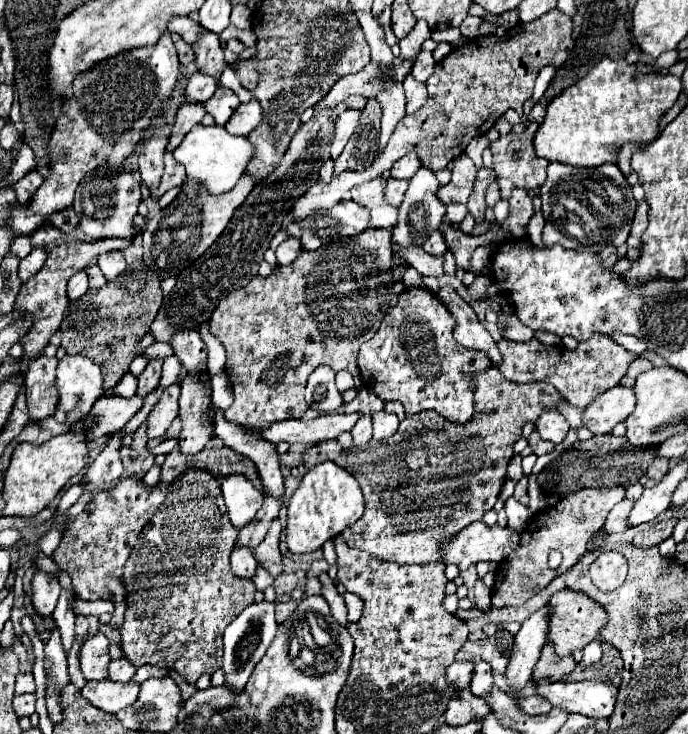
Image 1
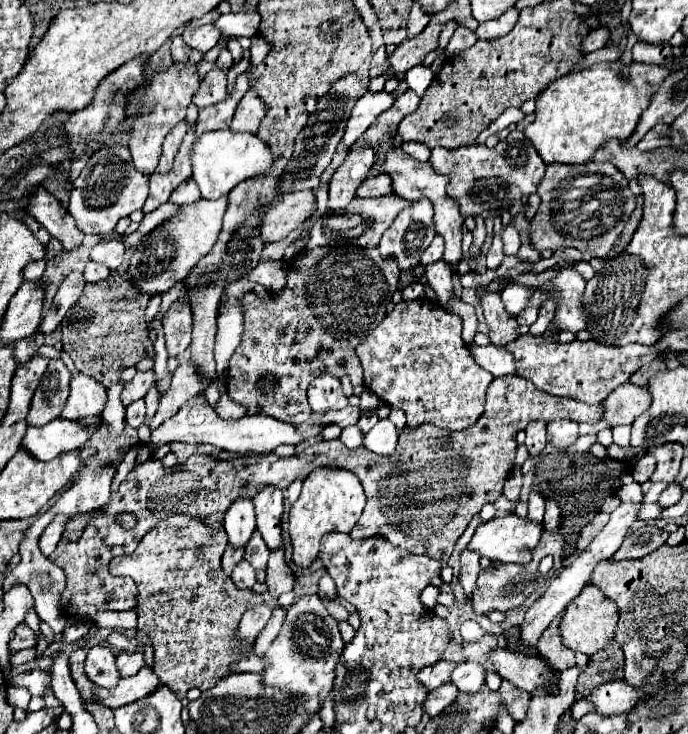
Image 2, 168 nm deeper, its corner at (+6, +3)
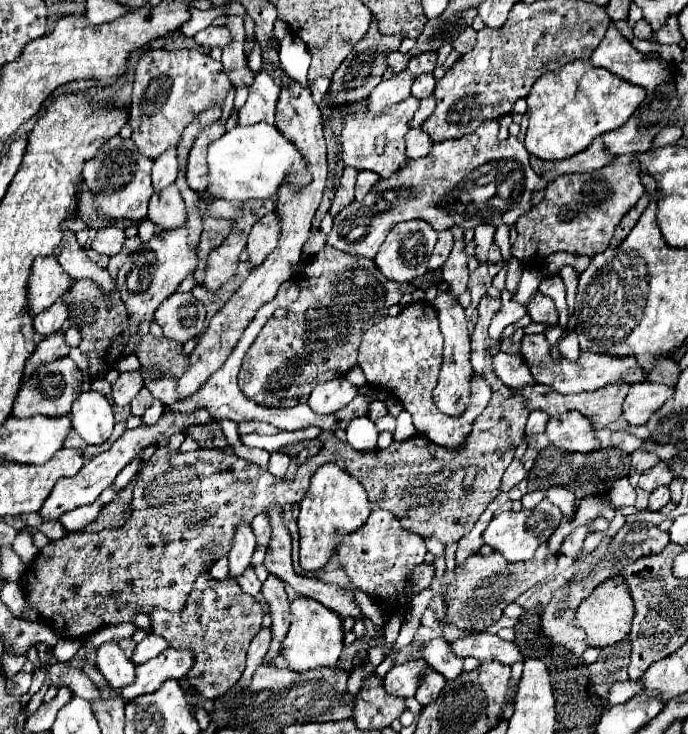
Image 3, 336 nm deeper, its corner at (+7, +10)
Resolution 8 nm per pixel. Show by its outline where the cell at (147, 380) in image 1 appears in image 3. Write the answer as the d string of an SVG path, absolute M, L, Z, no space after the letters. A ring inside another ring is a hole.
M131 371L131 373L121 373L117 383L113 385L111 399L115 405L125 407L131 403L131 399L145 387L143 383L143 373L141 371Z

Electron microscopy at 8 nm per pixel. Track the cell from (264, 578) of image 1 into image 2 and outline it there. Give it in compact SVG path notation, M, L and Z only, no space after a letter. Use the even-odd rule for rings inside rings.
M256 530L250 538L250 542L246 544L246 552L244 552L244 560L248 560L256 570L260 568L266 568L266 562L268 562L268 556L270 556L270 550L266 546L266 542L262 540L260 532Z

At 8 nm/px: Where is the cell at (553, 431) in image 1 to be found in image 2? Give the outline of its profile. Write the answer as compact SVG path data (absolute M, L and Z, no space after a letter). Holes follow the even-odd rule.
M554 420L548 424L548 442L556 448L568 448L578 440L578 424L572 420Z

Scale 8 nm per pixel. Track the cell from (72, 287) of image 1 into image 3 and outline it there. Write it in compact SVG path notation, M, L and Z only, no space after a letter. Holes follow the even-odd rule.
M59 297L45 313L39 313L33 319L33 329L41 335L51 335L55 331L59 331L59 327L63 325L63 321L67 319L67 305L65 305L65 297Z

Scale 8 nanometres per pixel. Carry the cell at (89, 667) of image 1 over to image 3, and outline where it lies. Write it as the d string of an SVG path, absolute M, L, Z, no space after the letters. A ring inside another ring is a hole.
M103 643L95 651L95 667L103 673L113 689L121 689L133 683L135 665L125 657L117 643Z

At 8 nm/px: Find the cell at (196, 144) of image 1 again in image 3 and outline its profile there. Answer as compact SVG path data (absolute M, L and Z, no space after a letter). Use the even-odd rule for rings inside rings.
M257 123L251 127L237 125L213 141L207 153L207 169L207 195L227 201L267 199L279 189L279 185L283 185L285 179L289 179L295 187L303 187L311 181L301 153L281 135L275 125L267 123Z

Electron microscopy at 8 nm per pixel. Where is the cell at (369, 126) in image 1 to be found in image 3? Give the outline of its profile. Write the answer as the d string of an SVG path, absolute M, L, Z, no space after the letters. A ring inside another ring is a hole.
M345 167L343 175L341 175L341 185L335 193L335 199L333 199L333 205L329 209L329 213L335 217L345 205L349 205L353 201L353 191L355 191L355 181L357 181L357 175L359 171L353 169L353 167Z

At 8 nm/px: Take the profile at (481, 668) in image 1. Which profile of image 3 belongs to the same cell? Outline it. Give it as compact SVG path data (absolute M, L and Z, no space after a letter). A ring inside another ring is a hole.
M445 639L427 641L423 649L423 659L445 679L455 679L463 673L463 659L453 655L453 649Z

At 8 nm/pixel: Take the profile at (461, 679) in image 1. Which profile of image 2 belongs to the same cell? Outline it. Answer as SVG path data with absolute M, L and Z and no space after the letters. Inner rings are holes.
M440 660L440 662L430 664L430 666L426 666L426 668L420 670L420 672L418 672L418 682L420 682L426 690L434 690L434 688L438 688L438 686L450 682L450 674L452 674L454 668L456 668L454 662L444 662L444 660Z

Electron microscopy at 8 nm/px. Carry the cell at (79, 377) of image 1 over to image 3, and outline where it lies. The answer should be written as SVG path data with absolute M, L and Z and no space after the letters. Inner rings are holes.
M93 389L81 393L75 399L69 419L73 423L73 429L79 433L79 437L89 445L99 445L107 441L115 425L109 397Z

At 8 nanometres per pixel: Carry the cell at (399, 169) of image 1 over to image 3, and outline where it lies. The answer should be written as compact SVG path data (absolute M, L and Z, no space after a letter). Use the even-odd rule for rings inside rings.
M409 129L405 137L405 145L407 145L407 157L419 159L419 157L429 155L433 141L429 139L429 135L423 129Z

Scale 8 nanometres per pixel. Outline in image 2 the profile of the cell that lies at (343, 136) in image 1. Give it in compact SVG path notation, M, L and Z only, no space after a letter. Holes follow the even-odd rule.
M366 92L352 110L352 118L348 120L348 128L342 138L344 146L350 148L356 142L356 138L360 138L374 124L378 116L394 104L394 100L396 96L388 92Z

